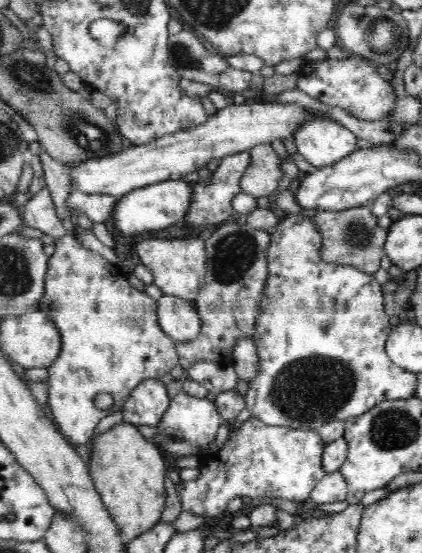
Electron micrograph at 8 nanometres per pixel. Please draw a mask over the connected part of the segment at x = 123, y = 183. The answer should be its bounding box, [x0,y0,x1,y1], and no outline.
[67,102,320,196]

